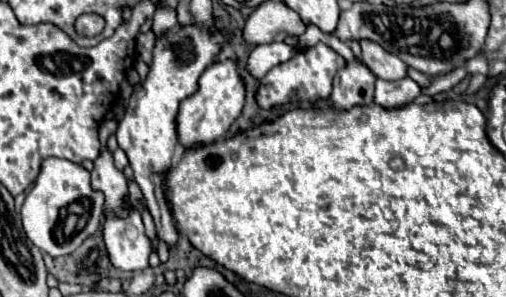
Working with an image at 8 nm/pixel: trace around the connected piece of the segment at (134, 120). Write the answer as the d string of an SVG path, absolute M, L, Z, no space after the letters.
M176 25L176 29L168 31L162 39L158 39L148 77L142 85L134 87L134 93L132 93L134 97L142 97L142 99L128 101L126 119L122 119L116 129L118 145L126 151L130 159L130 165L134 169L134 181L140 185L144 193L146 205L156 223L158 237L164 239L168 245L174 245L178 241L178 231L174 227L174 219L164 193L164 181L170 169L174 147L178 143L178 137L176 137L178 105L182 99L186 99L198 89L198 77L210 63L214 63L222 43L226 43L228 37L230 33L220 29L216 29L214 33L208 33L200 25L186 25L186 27Z

